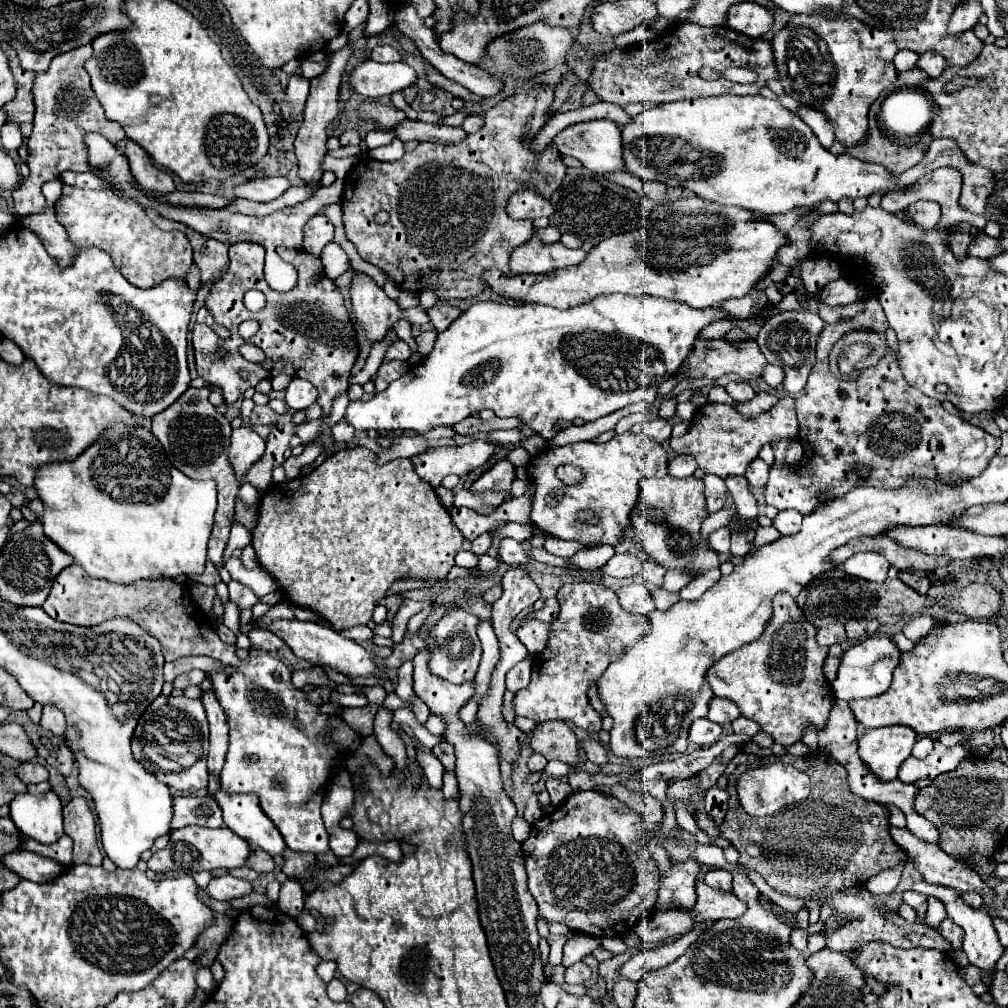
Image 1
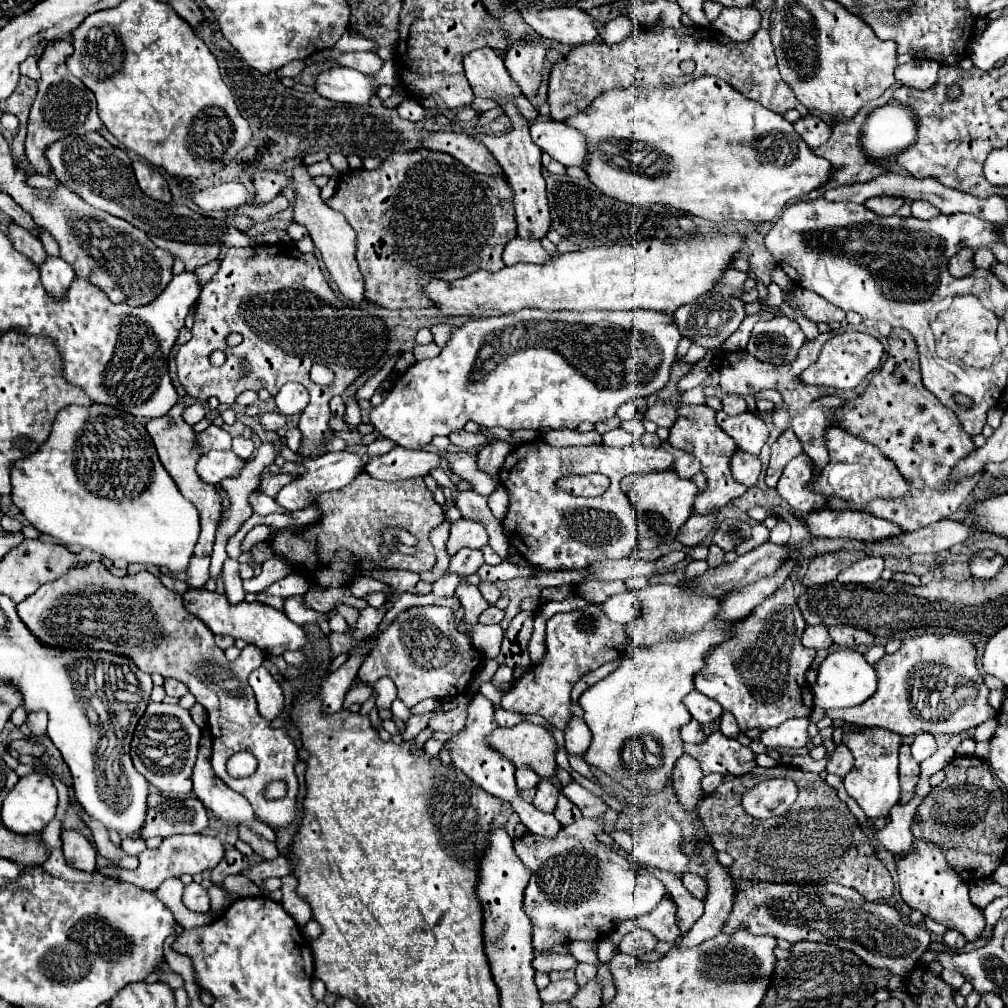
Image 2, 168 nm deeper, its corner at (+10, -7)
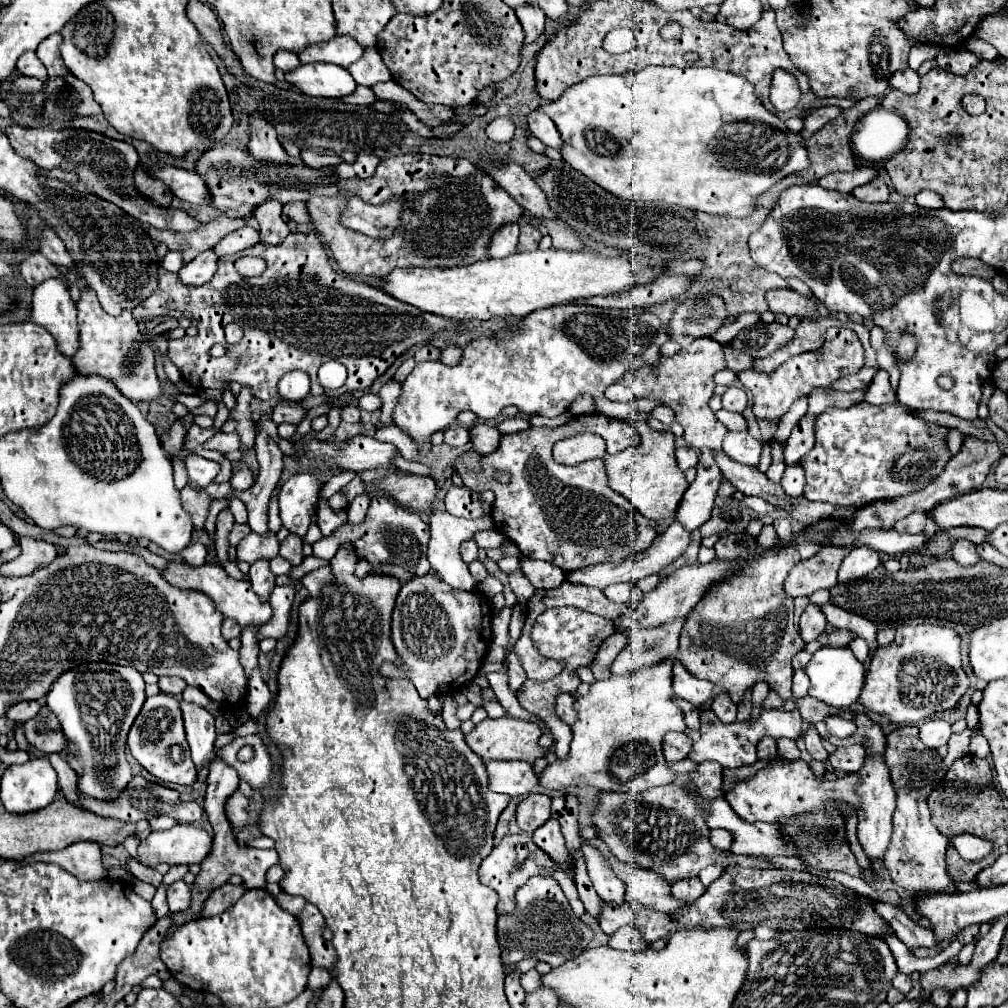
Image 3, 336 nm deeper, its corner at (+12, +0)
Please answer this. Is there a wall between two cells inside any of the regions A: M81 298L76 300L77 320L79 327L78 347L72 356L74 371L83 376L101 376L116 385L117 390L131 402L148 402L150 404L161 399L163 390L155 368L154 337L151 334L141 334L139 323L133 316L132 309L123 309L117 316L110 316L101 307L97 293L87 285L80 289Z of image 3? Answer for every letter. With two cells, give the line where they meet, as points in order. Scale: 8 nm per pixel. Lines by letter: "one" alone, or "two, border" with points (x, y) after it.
A: one

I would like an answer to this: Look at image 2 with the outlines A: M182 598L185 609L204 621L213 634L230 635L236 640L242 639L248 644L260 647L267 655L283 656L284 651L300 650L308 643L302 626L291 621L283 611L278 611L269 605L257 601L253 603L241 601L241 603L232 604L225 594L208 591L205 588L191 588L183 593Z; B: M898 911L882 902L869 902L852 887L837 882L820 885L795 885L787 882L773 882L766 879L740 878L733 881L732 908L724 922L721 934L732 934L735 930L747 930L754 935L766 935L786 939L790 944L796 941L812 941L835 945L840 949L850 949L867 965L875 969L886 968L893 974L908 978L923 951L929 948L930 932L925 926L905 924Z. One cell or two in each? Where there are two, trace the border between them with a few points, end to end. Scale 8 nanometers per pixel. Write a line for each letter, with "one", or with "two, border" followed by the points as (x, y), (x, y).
A: one
B: one

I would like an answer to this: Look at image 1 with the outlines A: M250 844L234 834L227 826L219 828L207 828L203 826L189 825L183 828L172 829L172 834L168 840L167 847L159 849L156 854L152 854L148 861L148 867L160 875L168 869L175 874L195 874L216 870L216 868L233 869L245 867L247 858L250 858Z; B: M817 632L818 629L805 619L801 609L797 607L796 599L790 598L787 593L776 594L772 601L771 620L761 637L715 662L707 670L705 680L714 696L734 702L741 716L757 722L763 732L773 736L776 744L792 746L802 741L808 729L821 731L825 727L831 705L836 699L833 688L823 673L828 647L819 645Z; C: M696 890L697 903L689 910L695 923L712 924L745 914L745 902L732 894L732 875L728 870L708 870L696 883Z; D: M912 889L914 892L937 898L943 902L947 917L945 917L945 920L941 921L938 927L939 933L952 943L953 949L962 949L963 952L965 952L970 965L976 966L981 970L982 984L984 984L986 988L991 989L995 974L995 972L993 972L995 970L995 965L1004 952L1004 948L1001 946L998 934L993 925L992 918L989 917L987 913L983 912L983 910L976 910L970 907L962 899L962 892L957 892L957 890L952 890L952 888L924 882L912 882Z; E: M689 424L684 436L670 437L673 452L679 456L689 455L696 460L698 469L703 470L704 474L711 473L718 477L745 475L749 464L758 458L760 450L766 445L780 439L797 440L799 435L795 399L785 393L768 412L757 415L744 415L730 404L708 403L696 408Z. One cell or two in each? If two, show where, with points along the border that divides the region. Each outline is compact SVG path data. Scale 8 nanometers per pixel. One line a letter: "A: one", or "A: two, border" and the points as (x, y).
A: one
B: one
C: two, border (700, 880), (710, 888), (731, 892)
D: two, border (947, 917), (950, 917), (963, 931), (961, 938), (962, 948)
E: one

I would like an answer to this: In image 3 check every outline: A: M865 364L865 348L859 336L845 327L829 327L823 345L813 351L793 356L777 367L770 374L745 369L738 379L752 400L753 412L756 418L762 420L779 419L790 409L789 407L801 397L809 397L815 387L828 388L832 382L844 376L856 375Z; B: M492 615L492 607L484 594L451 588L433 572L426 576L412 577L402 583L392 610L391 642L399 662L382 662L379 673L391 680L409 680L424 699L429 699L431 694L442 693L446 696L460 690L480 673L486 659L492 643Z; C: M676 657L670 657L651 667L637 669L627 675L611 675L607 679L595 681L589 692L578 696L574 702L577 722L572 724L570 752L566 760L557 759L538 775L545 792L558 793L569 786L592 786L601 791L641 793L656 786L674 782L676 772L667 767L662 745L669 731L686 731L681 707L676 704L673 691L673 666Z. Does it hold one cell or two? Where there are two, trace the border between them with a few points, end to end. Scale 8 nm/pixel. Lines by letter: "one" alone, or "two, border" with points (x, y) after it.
A: one
B: one
C: one

